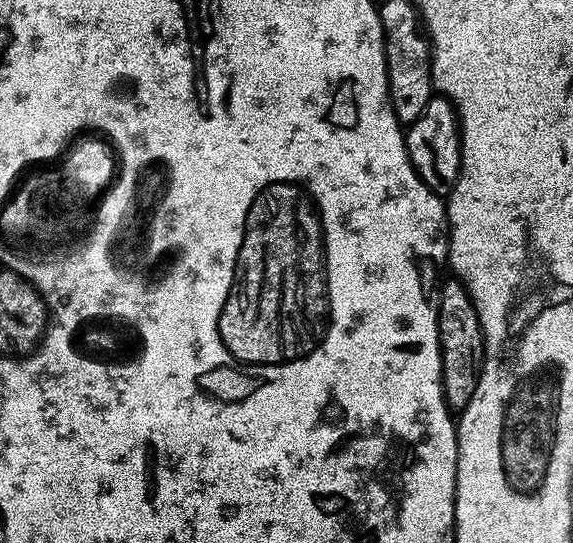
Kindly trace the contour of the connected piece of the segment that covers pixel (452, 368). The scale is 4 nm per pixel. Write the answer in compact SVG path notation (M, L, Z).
M449 277L441 287L441 300L438 298L435 306L441 342L445 400L454 412L459 413L471 401L471 393L475 393L475 385L479 385L481 365L485 362L485 334L481 332L479 313L475 311L469 290L460 279Z

